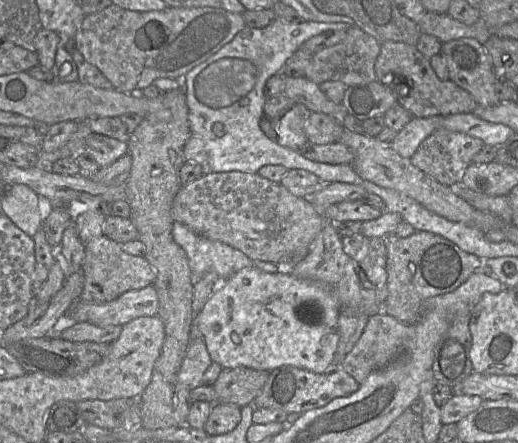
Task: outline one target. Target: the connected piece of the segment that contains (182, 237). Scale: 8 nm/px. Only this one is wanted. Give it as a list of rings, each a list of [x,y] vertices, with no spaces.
[[[173,221],[172,236],[188,258],[192,276],[200,278],[214,272],[220,279],[254,265],[254,260],[225,243],[204,238],[182,223]]]

